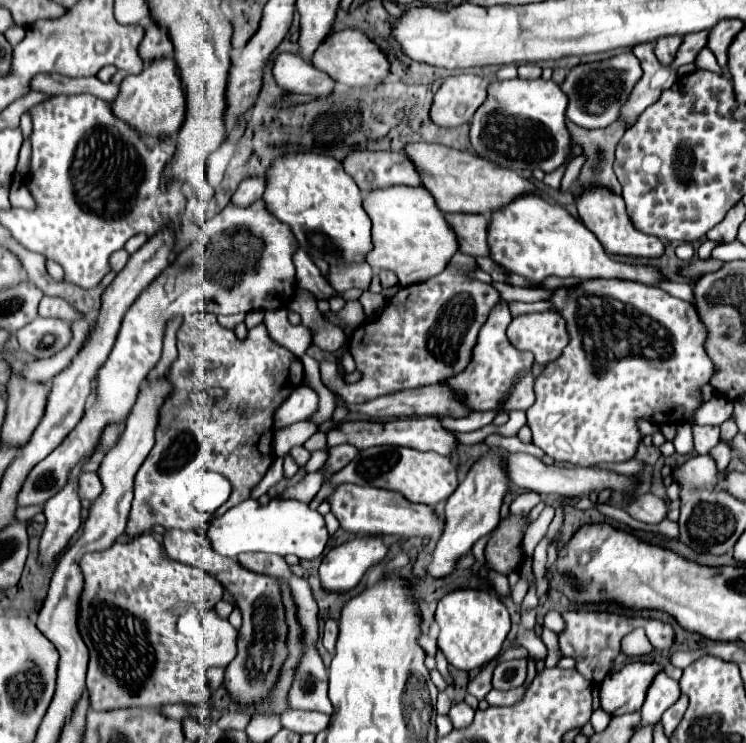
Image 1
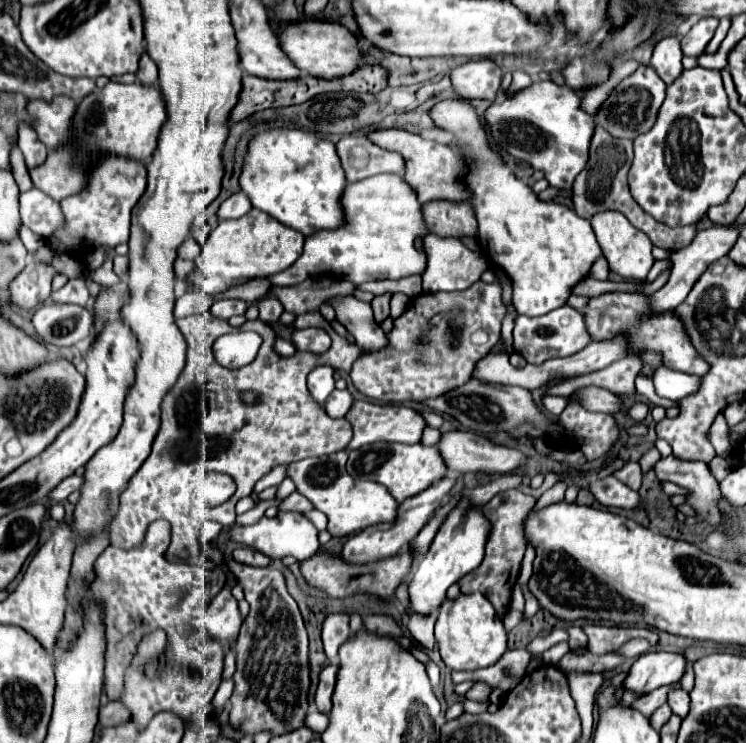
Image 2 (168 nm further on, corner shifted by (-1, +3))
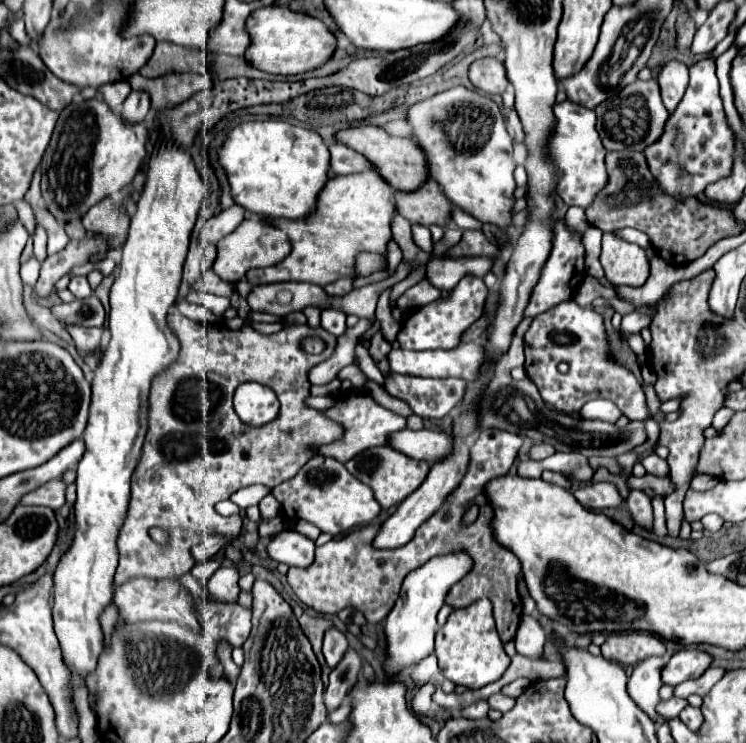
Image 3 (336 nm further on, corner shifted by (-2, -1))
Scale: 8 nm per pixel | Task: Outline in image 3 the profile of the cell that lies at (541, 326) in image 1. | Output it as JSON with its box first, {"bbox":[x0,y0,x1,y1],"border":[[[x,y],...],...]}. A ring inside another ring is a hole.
{"bbox":[525,299,649,419],"border":[[[573,299],[533,319],[525,333],[525,371],[527,377],[537,385],[543,401],[559,411],[573,413],[591,399],[609,399],[629,419],[649,419],[645,393],[641,391],[635,375],[613,363],[607,355],[603,317],[591,307],[579,307]],[[561,361],[569,365],[567,373],[559,373],[557,365]]]}

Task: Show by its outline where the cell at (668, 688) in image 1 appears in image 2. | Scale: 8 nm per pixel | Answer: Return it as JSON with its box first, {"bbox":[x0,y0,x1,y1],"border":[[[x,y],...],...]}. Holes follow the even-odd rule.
{"bbox":[668,689,690,719],"border":[[[684,689],[672,691],[672,693],[668,695],[668,703],[670,703],[672,711],[674,711],[678,717],[682,717],[682,719],[684,719],[684,715],[688,715],[688,711],[690,711],[690,695],[688,695]]]}

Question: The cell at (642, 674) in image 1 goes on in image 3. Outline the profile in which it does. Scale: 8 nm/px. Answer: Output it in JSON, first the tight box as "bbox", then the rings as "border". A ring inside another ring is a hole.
{"bbox":[661,649,711,687],"border":[[[697,649],[695,651],[679,651],[661,669],[663,685],[675,687],[677,683],[695,679],[709,667],[709,663],[711,663],[711,657],[703,651],[697,651]]]}

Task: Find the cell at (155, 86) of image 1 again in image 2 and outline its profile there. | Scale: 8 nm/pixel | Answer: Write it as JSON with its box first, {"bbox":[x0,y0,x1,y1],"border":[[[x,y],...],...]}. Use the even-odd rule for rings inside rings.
{"bbox":[30,83,166,201],"border":[[[108,83],[100,91],[92,91],[86,95],[72,117],[72,139],[48,153],[44,165],[30,171],[34,185],[60,201],[68,195],[78,195],[88,185],[88,171],[96,165],[96,151],[108,151],[108,155],[128,155],[128,159],[136,159],[140,163],[148,163],[158,141],[160,127],[166,121],[166,109],[162,103],[162,95],[156,87],[146,87],[140,83],[122,85]]]}

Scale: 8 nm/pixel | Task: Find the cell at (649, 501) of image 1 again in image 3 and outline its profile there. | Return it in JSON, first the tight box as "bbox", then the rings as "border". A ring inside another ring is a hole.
{"bbox":[573,483,625,509],"border":[[[597,483],[585,489],[579,489],[573,493],[577,497],[577,501],[587,507],[587,509],[607,509],[607,507],[621,507],[625,503],[625,499],[621,497],[619,489],[615,483]]]}

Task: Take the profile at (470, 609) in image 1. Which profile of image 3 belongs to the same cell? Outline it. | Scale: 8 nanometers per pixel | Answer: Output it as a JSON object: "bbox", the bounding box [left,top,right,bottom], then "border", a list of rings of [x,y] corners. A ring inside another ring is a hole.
{"bbox":[435,599,511,689],"border":[[[479,599],[465,609],[455,609],[447,623],[435,635],[435,655],[439,659],[439,669],[445,679],[453,681],[455,685],[465,685],[471,689],[479,689],[487,683],[501,679],[507,671],[511,659],[503,649],[503,641],[497,635],[491,601]]]}

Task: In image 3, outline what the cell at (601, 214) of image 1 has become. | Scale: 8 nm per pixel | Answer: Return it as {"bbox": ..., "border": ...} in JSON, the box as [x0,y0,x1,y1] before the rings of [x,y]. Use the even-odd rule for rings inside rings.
{"bbox":[601,233,649,287],"border":[[[603,233],[601,265],[609,283],[617,287],[639,287],[649,277],[649,259],[645,249],[617,237],[615,233]]]}

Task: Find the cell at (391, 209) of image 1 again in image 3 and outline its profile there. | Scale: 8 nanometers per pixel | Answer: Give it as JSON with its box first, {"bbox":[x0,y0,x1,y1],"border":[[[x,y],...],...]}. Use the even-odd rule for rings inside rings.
{"bbox":[247,171,397,287],"border":[[[377,171],[329,179],[325,191],[321,191],[317,199],[317,215],[313,215],[313,219],[297,223],[271,219],[271,223],[285,231],[293,251],[277,267],[249,271],[247,281],[251,285],[305,281],[325,287],[341,277],[355,277],[355,259],[363,251],[377,253],[387,259],[387,245],[393,241],[391,223],[397,213],[393,197],[393,187],[389,187],[389,183],[377,175]]]}

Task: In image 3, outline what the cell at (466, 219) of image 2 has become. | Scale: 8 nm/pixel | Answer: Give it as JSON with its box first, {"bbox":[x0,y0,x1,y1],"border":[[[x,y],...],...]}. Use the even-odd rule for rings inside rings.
{"bbox":[395,179,453,227],"border":[[[427,179],[425,187],[421,187],[421,191],[415,191],[413,195],[395,193],[395,205],[397,213],[403,215],[409,223],[419,223],[425,227],[447,227],[453,211],[451,201],[445,197],[435,179]]]}

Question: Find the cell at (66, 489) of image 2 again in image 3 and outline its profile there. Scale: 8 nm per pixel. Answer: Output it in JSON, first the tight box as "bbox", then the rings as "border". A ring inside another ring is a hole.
{"bbox":[21,479,67,511],"border":[[[63,479],[45,483],[45,487],[39,487],[37,491],[31,491],[29,495],[25,495],[25,499],[21,499],[21,505],[45,505],[57,511],[65,505],[65,489],[67,489],[67,483]]]}

